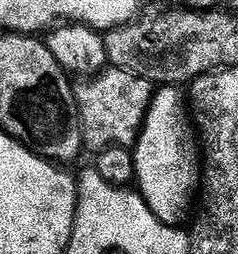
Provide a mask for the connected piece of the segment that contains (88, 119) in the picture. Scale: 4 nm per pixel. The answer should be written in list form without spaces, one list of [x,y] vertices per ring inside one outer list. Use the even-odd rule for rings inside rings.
[[[110,67],[93,78],[80,80],[74,86],[74,91],[84,146],[94,151],[112,147],[131,149],[139,138],[139,132],[143,130],[155,90],[156,86],[149,79]]]

